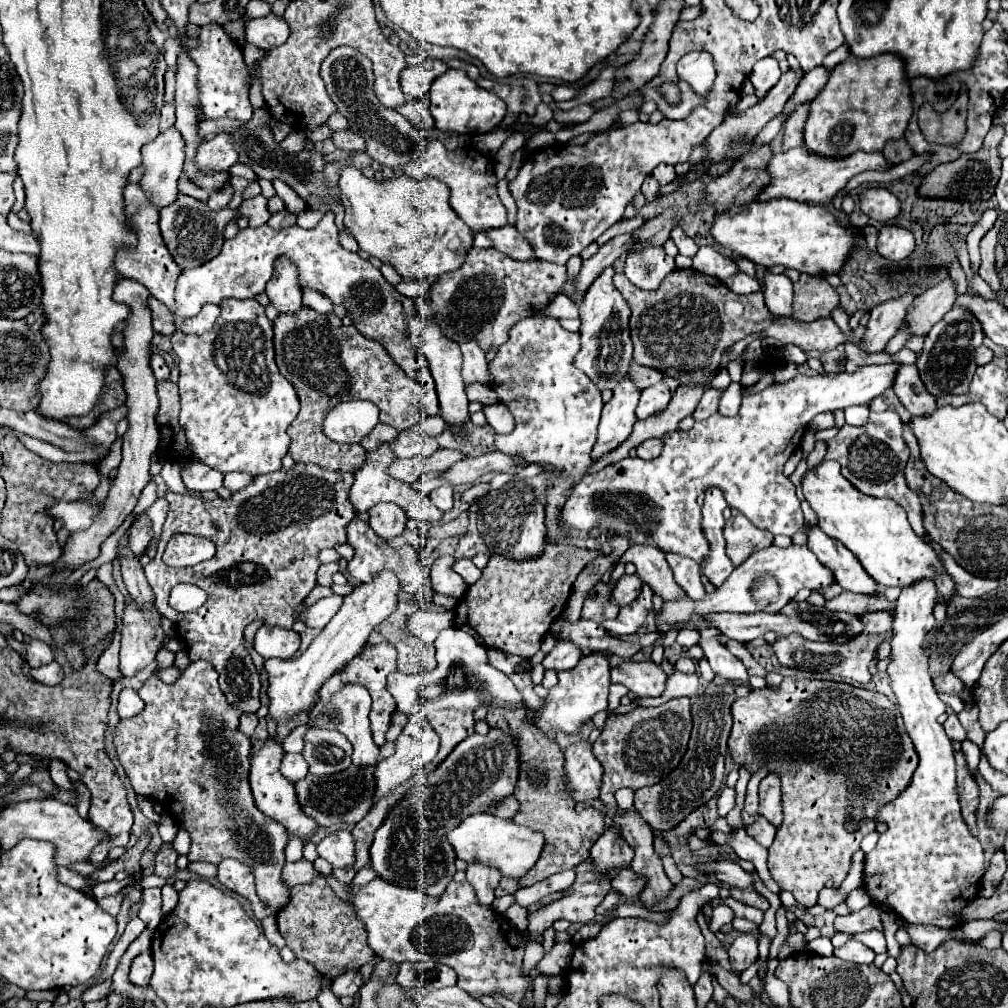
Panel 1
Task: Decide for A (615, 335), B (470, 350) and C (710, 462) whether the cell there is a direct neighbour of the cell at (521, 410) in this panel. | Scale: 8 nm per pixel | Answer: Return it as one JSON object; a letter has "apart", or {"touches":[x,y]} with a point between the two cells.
{"A":{"touches":[579,368]},"B":{"touches":[488,372]},"C":{"touches":[565,503]}}

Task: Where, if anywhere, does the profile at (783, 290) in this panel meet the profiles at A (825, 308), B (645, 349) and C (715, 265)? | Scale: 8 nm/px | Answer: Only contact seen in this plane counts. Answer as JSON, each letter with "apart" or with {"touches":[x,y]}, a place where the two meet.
{"A":{"touches":[792,300]},"B":{"touches":[770,312]},"C":"apart"}

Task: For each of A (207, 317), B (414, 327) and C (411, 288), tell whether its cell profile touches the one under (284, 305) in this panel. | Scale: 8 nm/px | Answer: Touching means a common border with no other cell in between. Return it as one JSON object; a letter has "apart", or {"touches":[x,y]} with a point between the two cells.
{"A":"apart","B":{"touches":[290,263]},"C":"apart"}

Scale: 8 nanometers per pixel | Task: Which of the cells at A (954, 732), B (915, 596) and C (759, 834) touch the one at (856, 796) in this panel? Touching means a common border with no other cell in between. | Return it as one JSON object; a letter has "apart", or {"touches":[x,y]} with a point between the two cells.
{"A":"apart","B":{"touches":[915,767]},"C":{"touches":[774,838]}}

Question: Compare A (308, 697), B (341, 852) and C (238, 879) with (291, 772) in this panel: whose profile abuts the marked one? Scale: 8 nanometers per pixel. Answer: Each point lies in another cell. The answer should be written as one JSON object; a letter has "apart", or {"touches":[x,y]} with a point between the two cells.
{"A":"apart","B":"apart","C":"apart"}

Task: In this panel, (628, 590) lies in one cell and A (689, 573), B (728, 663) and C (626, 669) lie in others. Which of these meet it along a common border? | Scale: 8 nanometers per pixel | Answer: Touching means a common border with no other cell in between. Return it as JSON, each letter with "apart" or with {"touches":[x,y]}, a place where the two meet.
{"A":"apart","B":"apart","C":"apart"}

